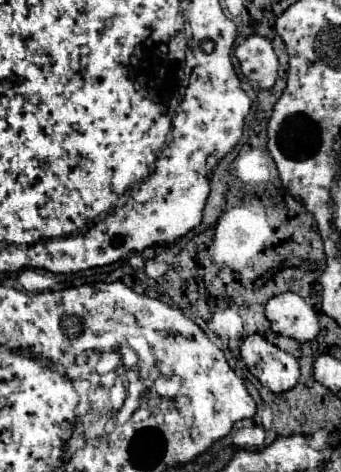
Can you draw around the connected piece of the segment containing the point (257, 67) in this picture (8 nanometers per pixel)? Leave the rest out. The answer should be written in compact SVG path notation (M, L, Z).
M260 34L248 36L236 46L236 58L240 60L242 74L258 88L272 88L278 78L278 58L272 42Z

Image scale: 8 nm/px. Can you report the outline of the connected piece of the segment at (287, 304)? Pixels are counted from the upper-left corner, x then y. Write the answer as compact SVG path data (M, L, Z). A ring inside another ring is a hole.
M284 292L284 294L278 294L278 296L270 298L268 304L266 304L266 318L270 320L272 332L276 332L278 336L284 336L284 338L294 338L298 342L310 342L320 332L316 312L294 292Z

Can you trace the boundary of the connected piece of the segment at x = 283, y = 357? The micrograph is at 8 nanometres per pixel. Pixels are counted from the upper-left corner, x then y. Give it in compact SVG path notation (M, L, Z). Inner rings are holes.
M260 334L248 336L242 342L240 352L250 372L272 392L286 392L298 384L298 360L292 354L286 354L274 344L266 342Z

